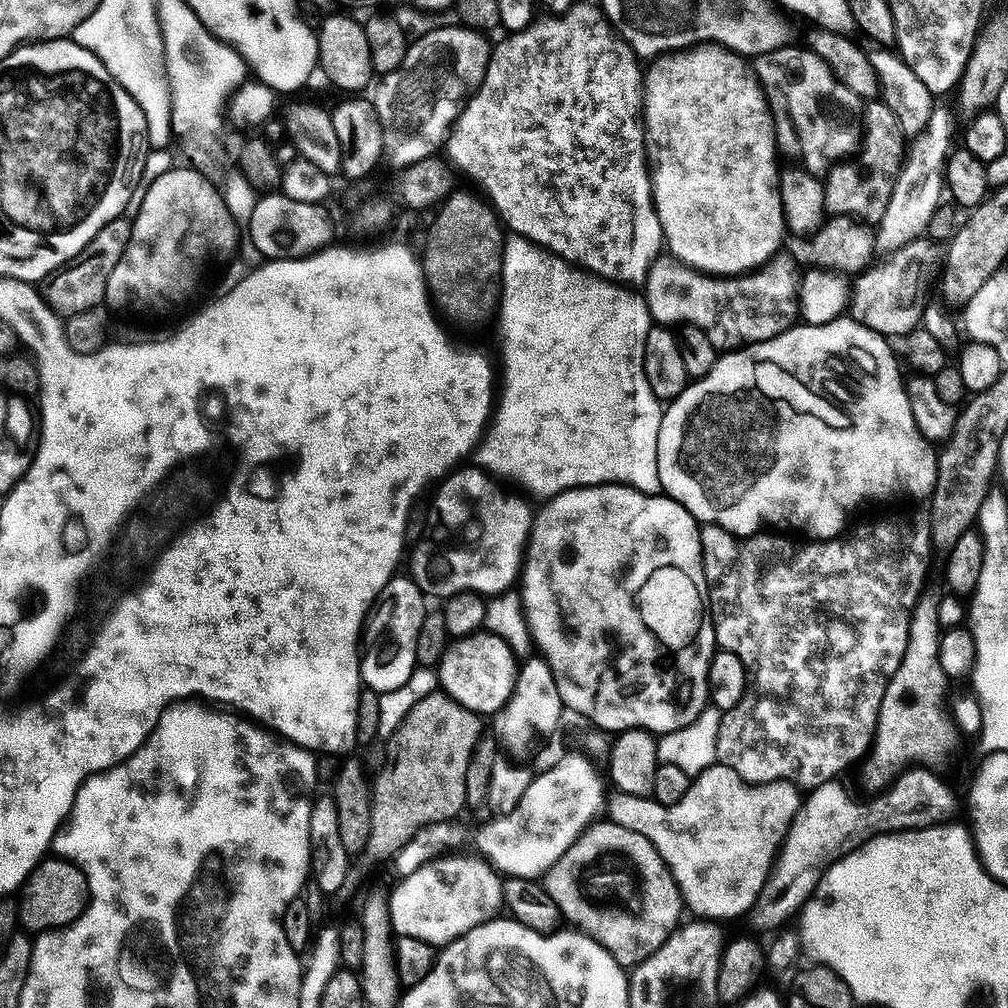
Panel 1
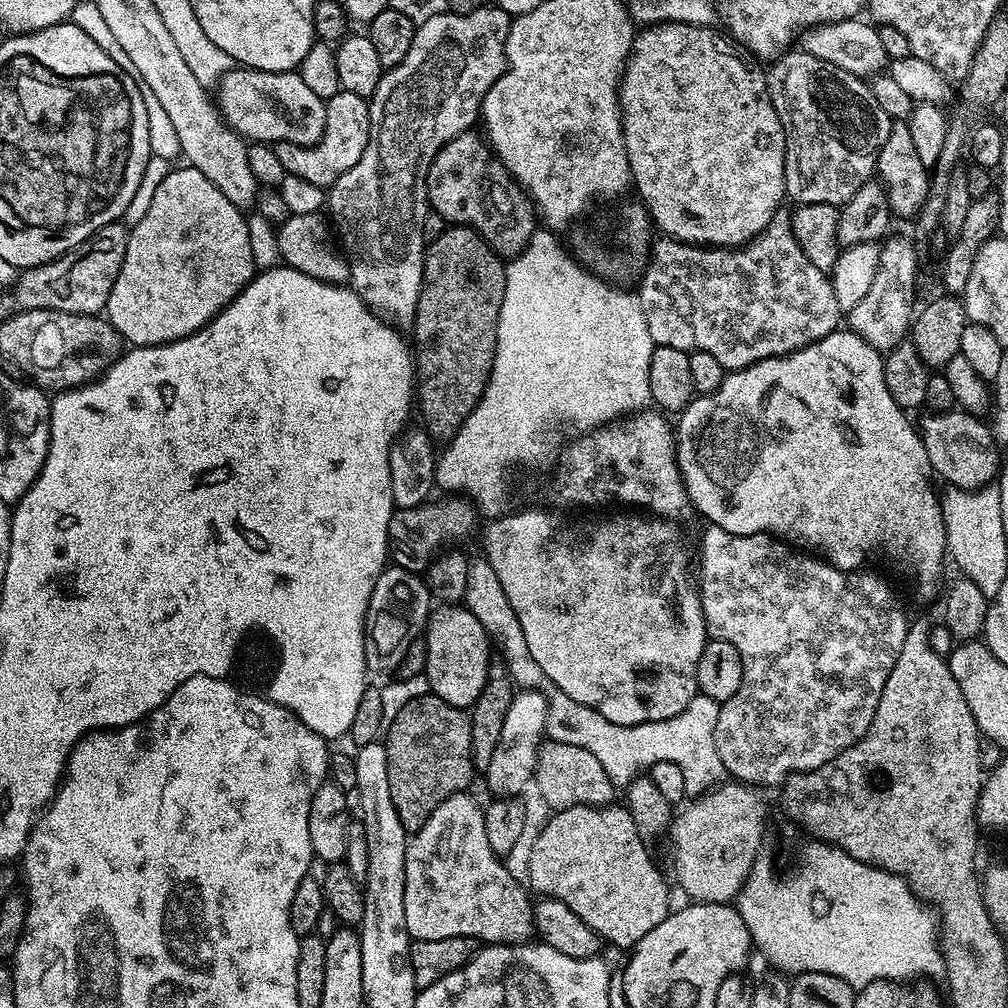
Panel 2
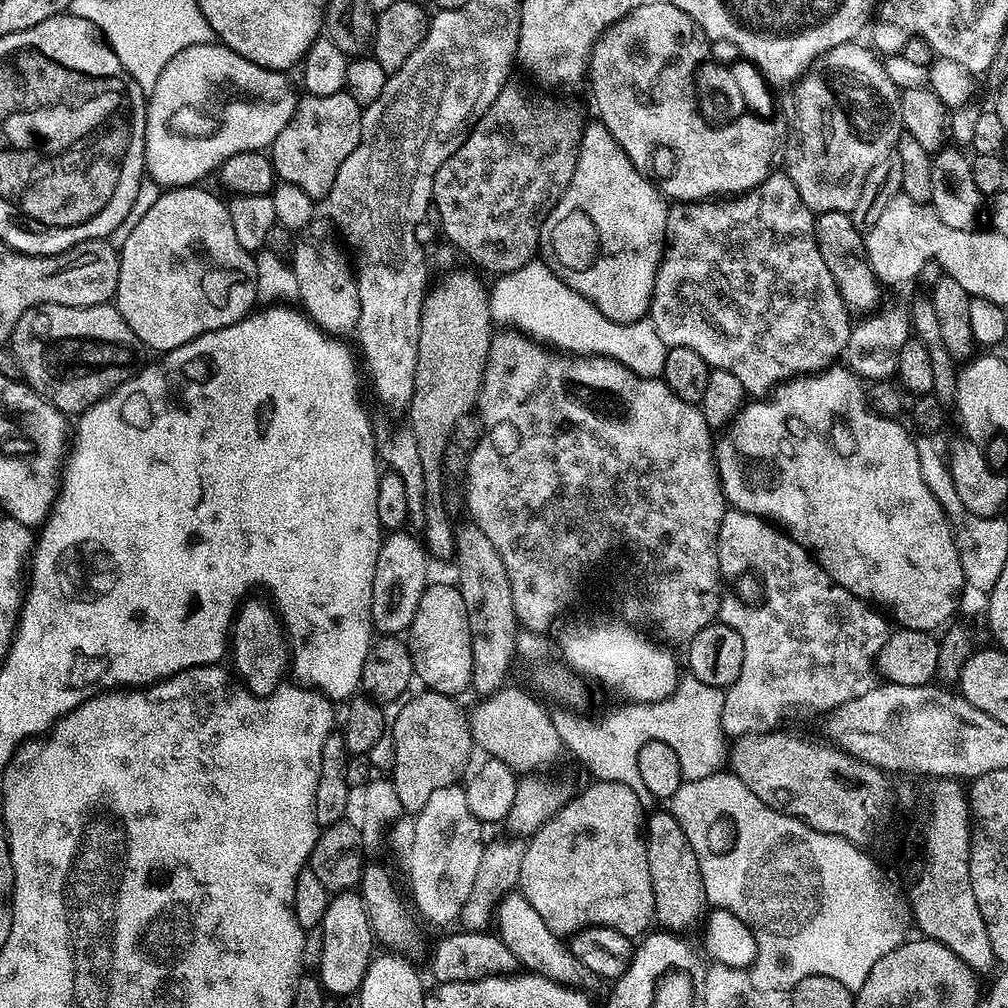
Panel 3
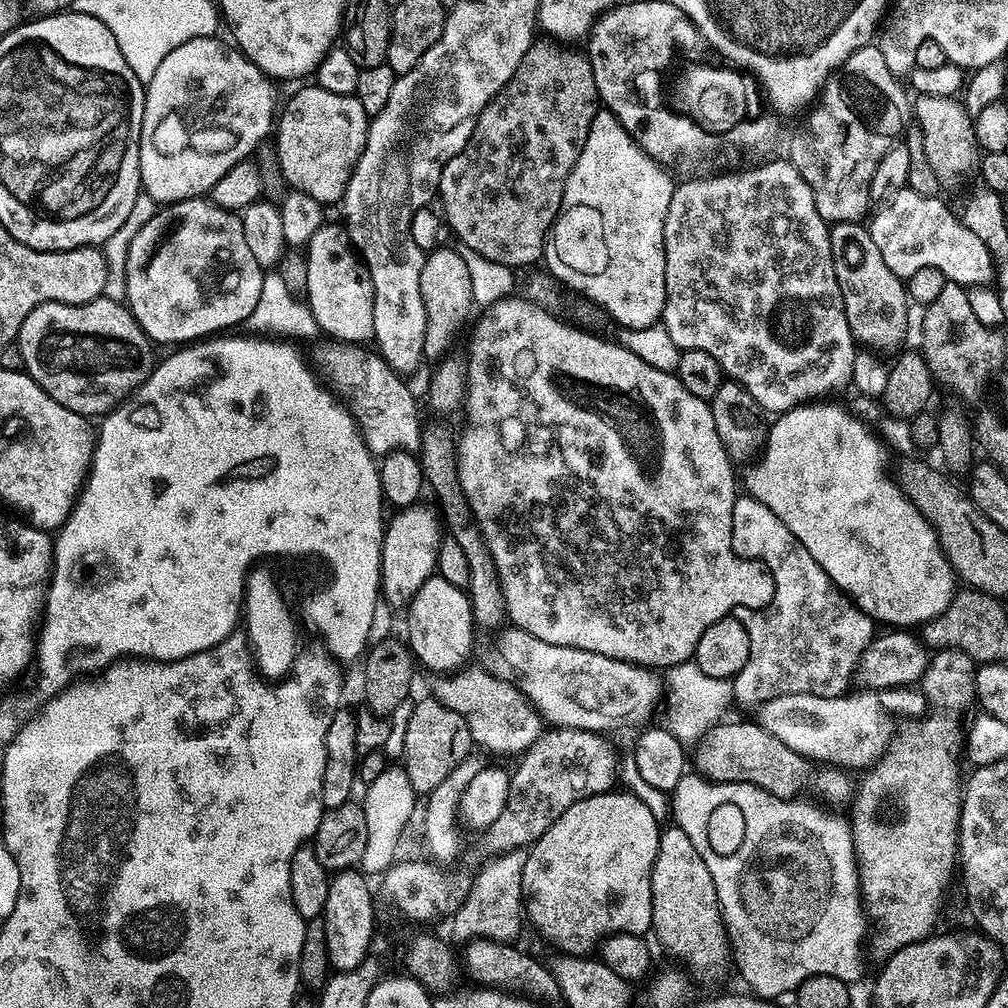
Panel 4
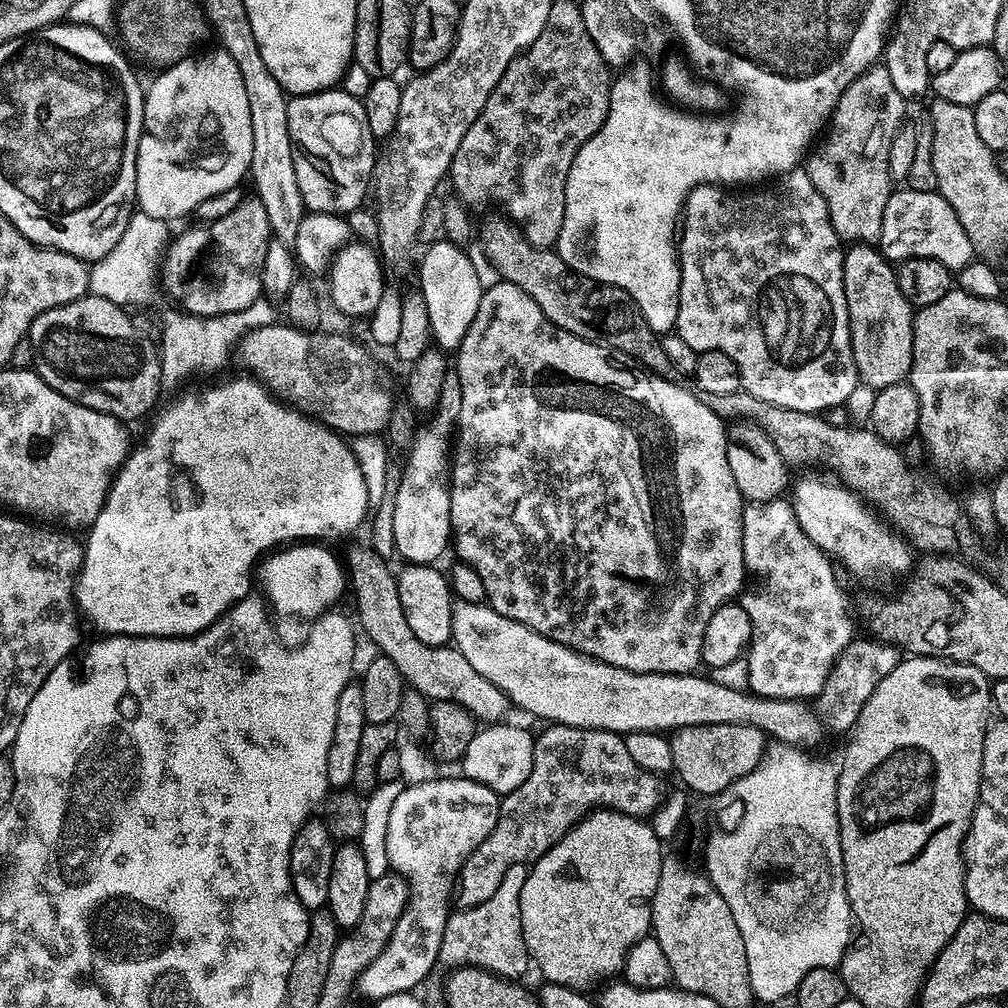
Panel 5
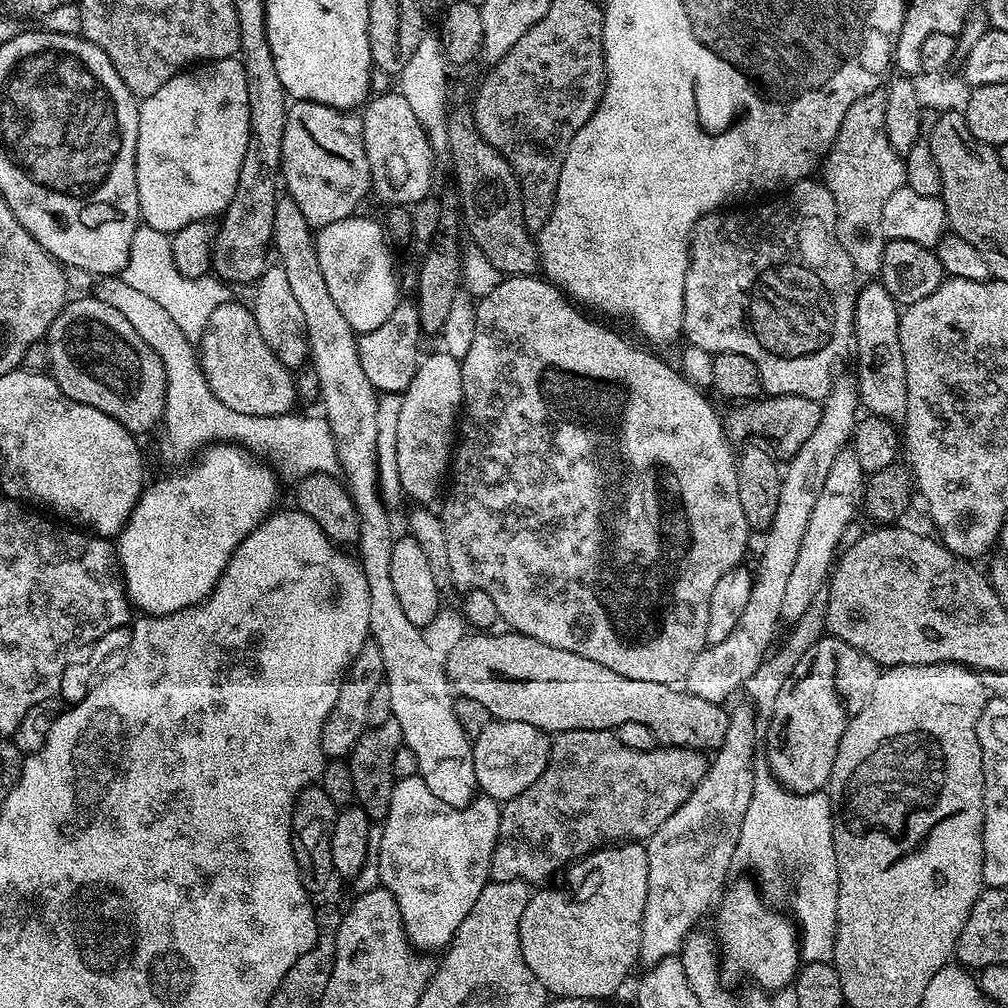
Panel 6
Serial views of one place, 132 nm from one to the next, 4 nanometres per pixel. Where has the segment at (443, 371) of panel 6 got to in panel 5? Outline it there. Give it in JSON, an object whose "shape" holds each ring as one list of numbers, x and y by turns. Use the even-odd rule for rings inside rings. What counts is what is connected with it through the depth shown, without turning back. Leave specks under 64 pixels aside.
{"shape":[[449,370,446,375,444,375,444,381,442,382,442,388,440,390,440,396,436,399,434,407,431,409,428,421,421,423,416,430,416,436,413,437,410,447,407,449,406,455,408,455,408,461,404,464,404,473,400,476,400,485,395,485,394,494,396,490,396,497,391,497,390,503,394,506,394,542,396,543,394,552,398,557,401,556,404,562,408,564,430,564,435,565,437,563,436,559,443,554,444,551,449,551,450,541,452,538,452,523,450,522,450,441,454,436,454,425,458,414,460,413,460,407,462,406,462,390,460,389,460,383,456,377,455,371]]}

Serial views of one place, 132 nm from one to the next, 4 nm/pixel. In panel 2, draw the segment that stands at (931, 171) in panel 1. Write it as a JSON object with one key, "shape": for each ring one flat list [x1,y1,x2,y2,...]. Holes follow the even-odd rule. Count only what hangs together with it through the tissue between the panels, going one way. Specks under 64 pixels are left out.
{"shape":[[889,235,881,243,878,269,875,270,874,281,870,282,870,290,866,290,858,306,846,312,847,327,881,354,889,353,904,342,912,327,912,294,918,272,918,254,914,246,915,241,910,236]]}

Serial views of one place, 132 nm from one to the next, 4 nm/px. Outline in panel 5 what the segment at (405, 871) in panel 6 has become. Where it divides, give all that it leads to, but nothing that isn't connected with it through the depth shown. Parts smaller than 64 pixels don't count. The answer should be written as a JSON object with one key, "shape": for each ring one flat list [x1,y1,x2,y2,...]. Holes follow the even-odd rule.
{"shape":[[439,778,421,784,404,786,391,807,389,824,386,826,386,854,389,856,389,869,408,883,408,901,394,926,382,954,370,962,358,981,360,994,369,996,372,1002,380,1001,388,995,411,993,437,967,442,946,442,934,446,930,446,922,453,907,454,889,458,884,460,867,470,858,470,854,494,830,500,817,501,797,494,790,482,786,473,780,457,778,445,780]]}

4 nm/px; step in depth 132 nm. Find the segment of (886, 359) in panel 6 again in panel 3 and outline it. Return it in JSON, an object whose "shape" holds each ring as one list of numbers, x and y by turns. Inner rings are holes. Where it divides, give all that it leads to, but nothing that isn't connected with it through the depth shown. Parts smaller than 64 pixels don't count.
{"shape":[[819,213,816,216,816,241,818,242,818,251,822,254,822,262,826,262,826,270,830,270,830,274,842,294,844,303,853,313,869,313,876,305,881,303,879,300,882,285,873,275,872,268,865,260,864,236,855,228,849,213]]}

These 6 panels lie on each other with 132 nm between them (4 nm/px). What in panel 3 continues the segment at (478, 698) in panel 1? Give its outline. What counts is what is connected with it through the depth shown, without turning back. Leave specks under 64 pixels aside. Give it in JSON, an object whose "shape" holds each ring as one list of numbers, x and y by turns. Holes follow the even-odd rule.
{"shape":[[436,582,429,583,422,594,422,602,418,602,418,614,414,614,414,622,410,629,410,637,407,641,409,652,412,655,413,670,422,678,422,682,425,683,427,691,437,692,438,694,446,694,447,696,456,698,461,694,459,692,469,691,472,682,472,651,470,650,470,622,466,622,466,602,462,602,462,594,459,587,455,583,452,584,436,584]]}

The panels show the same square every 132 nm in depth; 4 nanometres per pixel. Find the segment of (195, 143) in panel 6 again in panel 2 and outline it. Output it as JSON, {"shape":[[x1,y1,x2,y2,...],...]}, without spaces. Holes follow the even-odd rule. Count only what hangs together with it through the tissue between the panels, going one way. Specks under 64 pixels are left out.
{"shape":[[233,67,215,89,214,103,224,123,248,142,285,140,291,144,316,144,326,126,326,101,306,86,296,70,263,72,257,68]]}

